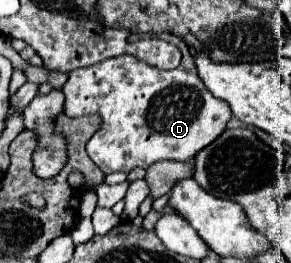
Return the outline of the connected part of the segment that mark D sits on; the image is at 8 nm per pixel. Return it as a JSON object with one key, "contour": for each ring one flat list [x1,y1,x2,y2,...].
{"contour":[[172,33,154,37,180,49,182,61,176,69,164,71,132,55,120,55,70,71,62,87,66,95,64,113,68,117,98,115,102,119,100,129,86,143,86,153,104,175,114,171,128,173,134,167,146,169,156,161,190,161,226,129,232,117,228,105,212,97,200,81,188,45]]}

